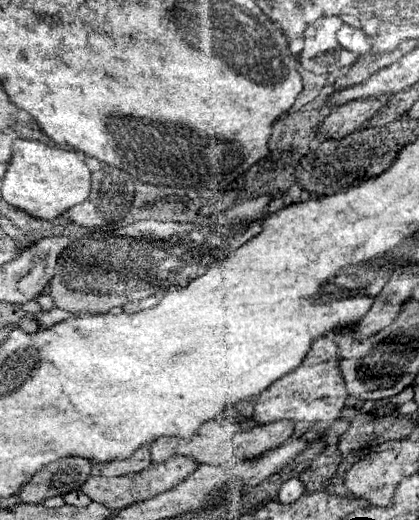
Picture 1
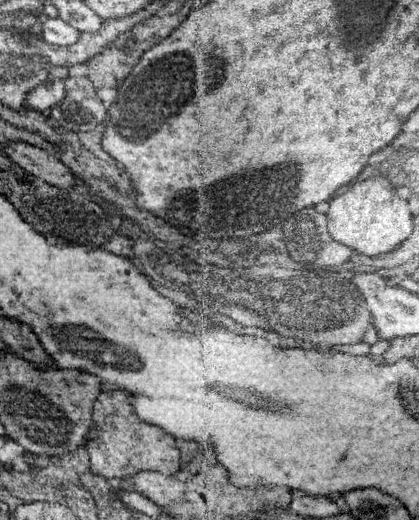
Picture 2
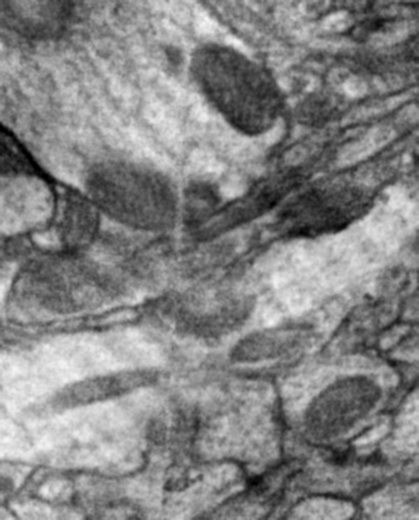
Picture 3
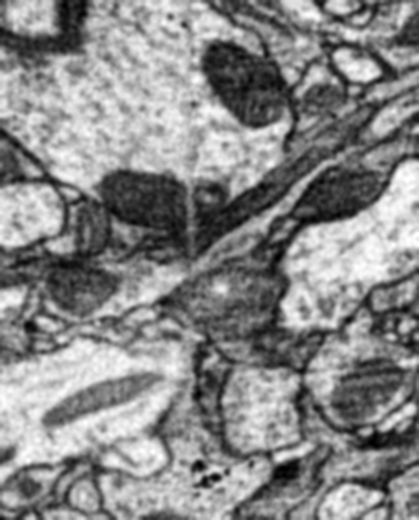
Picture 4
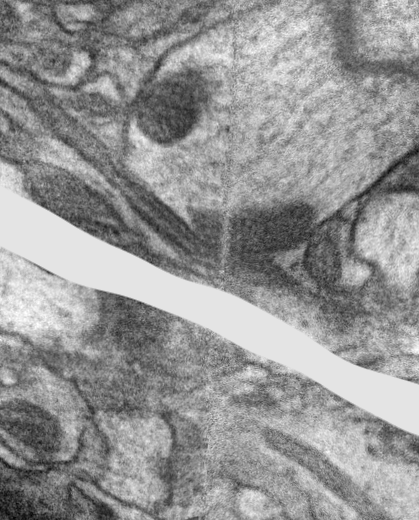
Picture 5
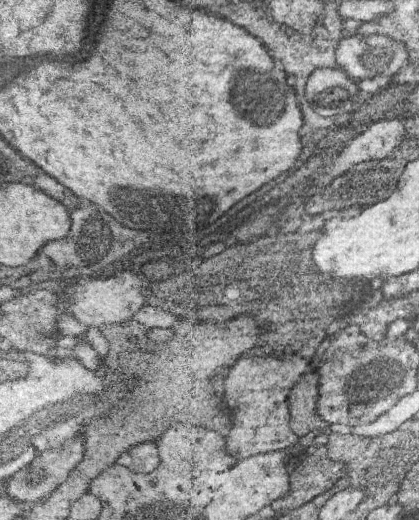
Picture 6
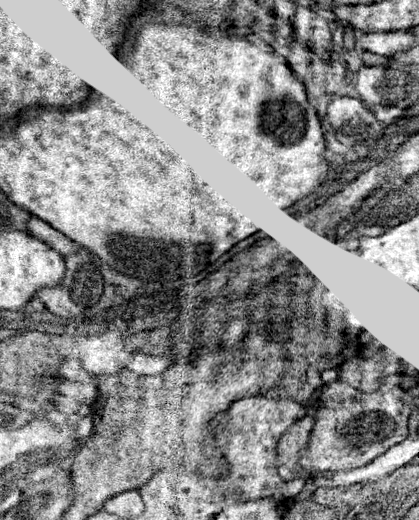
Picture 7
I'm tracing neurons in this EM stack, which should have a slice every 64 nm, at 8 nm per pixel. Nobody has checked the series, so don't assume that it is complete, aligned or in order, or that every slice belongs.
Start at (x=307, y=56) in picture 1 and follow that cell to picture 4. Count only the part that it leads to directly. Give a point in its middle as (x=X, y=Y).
(x=321, y=91)

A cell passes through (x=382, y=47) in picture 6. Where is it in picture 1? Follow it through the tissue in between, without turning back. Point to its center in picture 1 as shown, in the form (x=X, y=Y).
(x=355, y=40)

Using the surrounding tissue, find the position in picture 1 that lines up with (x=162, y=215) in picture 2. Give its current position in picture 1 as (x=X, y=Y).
(x=254, y=164)

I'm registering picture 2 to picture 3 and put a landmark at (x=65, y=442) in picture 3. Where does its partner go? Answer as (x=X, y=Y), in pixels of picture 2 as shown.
(x=306, y=460)

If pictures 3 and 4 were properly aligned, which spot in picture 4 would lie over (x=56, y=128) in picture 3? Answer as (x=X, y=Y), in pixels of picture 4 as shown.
(x=61, y=132)

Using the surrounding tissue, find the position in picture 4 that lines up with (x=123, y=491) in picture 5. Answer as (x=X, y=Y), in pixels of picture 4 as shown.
(x=272, y=440)

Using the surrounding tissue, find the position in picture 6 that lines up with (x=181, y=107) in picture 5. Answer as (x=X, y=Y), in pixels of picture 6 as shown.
(x=241, y=89)

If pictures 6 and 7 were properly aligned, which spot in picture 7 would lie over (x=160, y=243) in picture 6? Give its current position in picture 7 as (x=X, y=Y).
(x=154, y=288)

